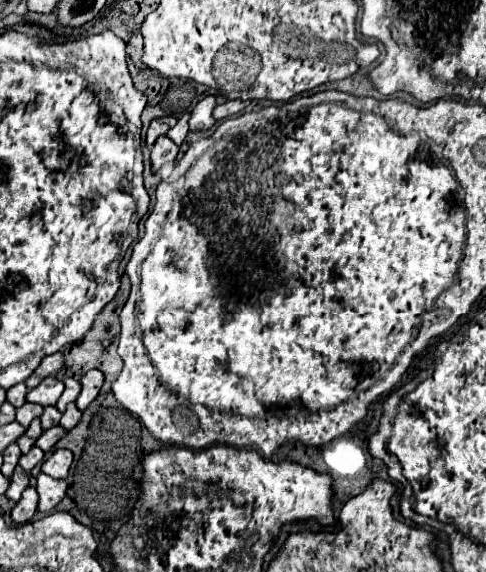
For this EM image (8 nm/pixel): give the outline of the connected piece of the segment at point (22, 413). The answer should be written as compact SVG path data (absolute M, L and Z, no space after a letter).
M23 404L21 408L17 408L17 422L21 424L21 426L29 426L31 424L31 420L33 418L39 418L41 416L41 410L43 410L43 406L37 406L37 404Z

